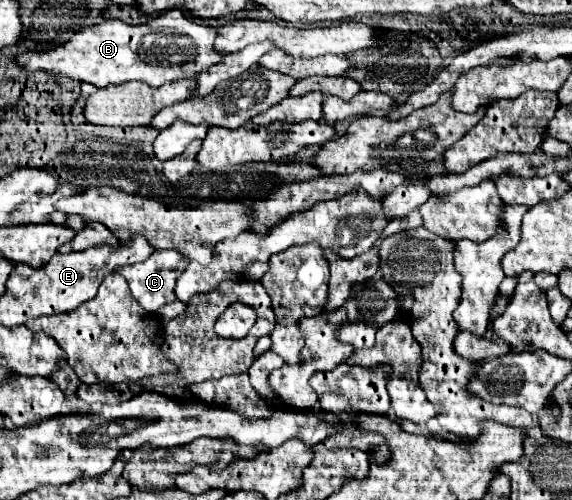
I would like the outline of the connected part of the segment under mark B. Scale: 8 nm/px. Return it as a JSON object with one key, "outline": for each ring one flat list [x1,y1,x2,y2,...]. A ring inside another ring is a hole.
{"outline":[[105,21,101,25,83,27,79,33,75,33,67,43,61,43,59,47,53,47,43,53,23,53,17,57,19,65,25,67,29,73,43,69,47,73,53,73,57,77,65,75,75,81,93,83,97,87,107,85,119,85,125,81,145,81,149,85,161,85,171,79,171,67,151,67,139,57,139,45,143,37,141,25,127,25,123,21],[159,77,159,79,157,79],[155,79,155,81,153,81]]}

